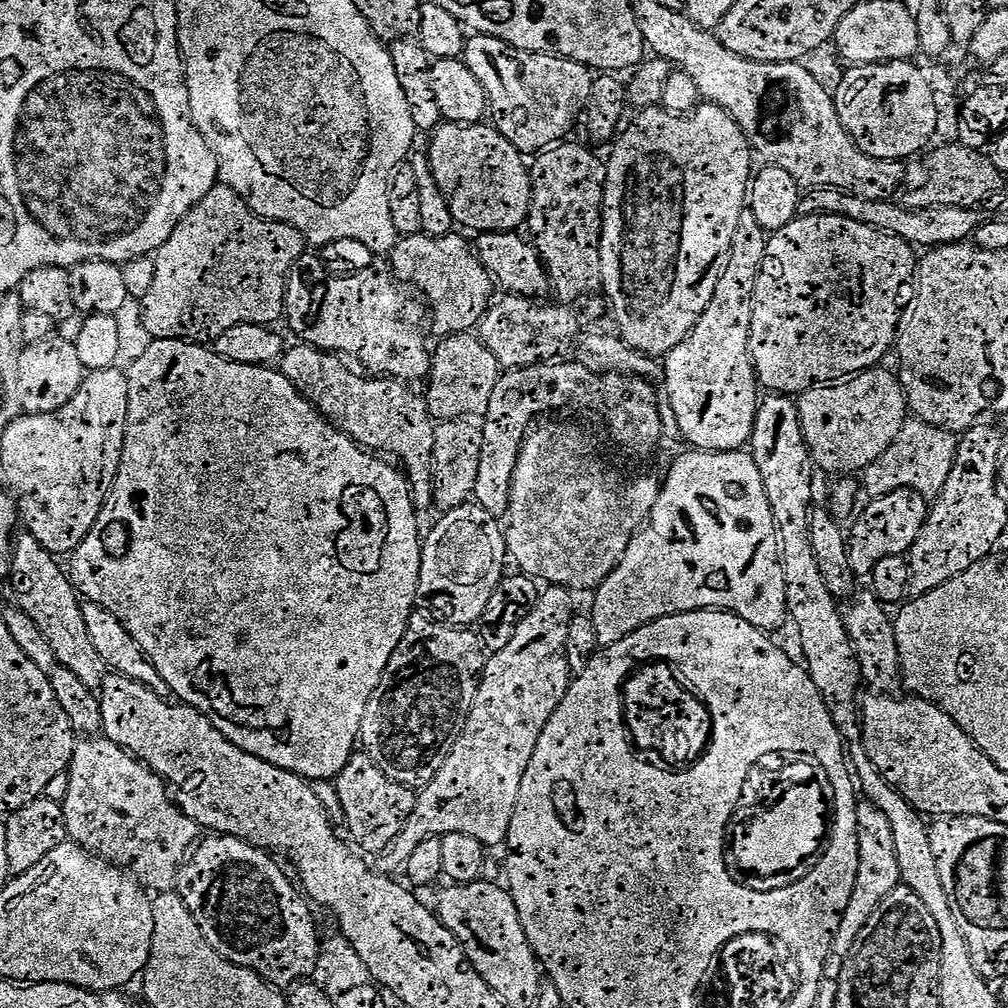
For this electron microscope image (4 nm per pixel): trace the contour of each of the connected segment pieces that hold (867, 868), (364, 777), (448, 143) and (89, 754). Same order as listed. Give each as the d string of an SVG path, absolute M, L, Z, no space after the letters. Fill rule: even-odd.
M864 800L856 810L856 824L858 826L856 838L858 872L854 882L856 888L845 903L839 930L833 937L833 947L837 951L846 950L851 946L878 904L901 883L900 861L896 856L892 824L885 811L877 803L875 805L870 800Z
M376 768L370 769L369 772L352 771L341 772L334 781L336 792L340 795L344 820L348 823L353 838L365 848L365 853L380 854L392 840L398 838L406 826L407 819L415 808L417 793L407 784L401 784L399 779L393 778L387 771L379 772Z
M447 123L432 136L432 145L428 148L428 160L432 164L428 164L440 191L450 198L453 221L480 232L512 232L522 227L532 208L532 176L523 154L498 129L487 128L487 123Z
M96 738L88 743L85 748L84 745L77 747L66 776L68 793L62 799L62 807L69 837L81 848L87 848L140 878L160 876L164 868L175 869L181 857L197 843L195 822L168 797L169 785L127 748L112 744L106 738Z

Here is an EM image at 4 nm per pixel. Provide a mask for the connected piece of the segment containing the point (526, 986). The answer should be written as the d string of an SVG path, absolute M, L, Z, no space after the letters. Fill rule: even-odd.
M484 878L437 888L421 887L420 900L464 943L469 963L491 988L495 988L497 995L510 1002L525 992L528 996L537 993L542 984L539 957L529 942L511 891L504 886L487 884Z

